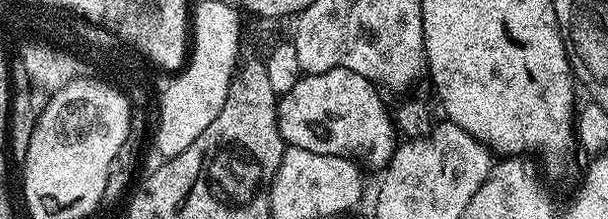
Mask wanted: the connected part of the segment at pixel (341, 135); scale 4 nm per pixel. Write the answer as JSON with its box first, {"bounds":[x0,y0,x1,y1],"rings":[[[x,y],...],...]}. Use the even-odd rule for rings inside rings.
{"bounds":[276,71,398,170],"rings":[[[354,71],[304,73],[290,91],[279,94],[276,102],[276,118],[285,146],[335,157],[351,155],[365,166],[383,170],[396,151],[398,129],[390,109],[388,113],[380,102],[379,92],[373,82]]]}

